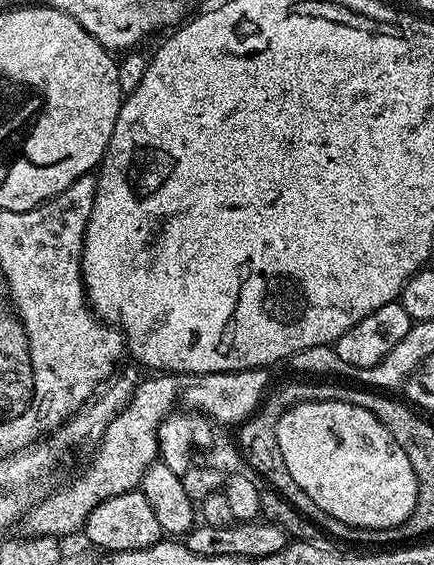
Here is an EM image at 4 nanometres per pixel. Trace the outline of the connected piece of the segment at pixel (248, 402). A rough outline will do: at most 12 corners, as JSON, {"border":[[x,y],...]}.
{"border":[[267,368],[166,373],[133,388],[69,485],[29,506],[23,532],[67,539],[131,493],[177,407],[239,426]]}

